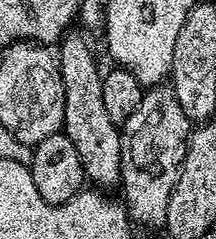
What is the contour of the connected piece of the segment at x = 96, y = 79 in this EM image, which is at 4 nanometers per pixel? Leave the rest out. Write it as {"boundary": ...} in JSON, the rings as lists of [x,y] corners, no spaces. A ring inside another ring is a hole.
{"boundary":[[[66,34],[59,43],[59,62],[65,94],[63,134],[71,137],[71,145],[75,145],[79,152],[86,180],[101,189],[116,188],[121,181],[121,133],[118,124],[111,121],[107,108],[103,106],[103,71],[102,68],[97,68],[97,59],[89,48],[90,40],[84,34],[73,34]]]}

